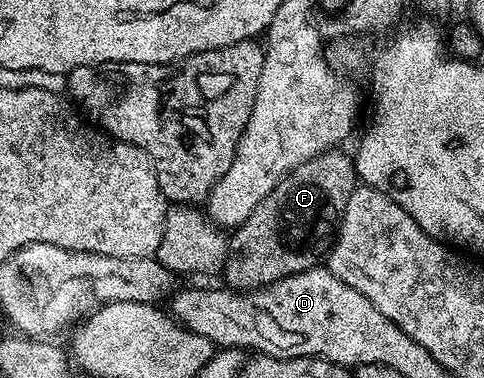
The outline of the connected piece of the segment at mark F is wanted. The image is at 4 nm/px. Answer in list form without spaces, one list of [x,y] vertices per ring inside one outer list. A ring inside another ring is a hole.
[[[335,147],[318,157],[313,157],[308,163],[293,169],[280,183],[248,215],[248,219],[233,230],[228,241],[228,248],[221,266],[220,273],[226,276],[225,284],[234,291],[249,291],[263,289],[266,285],[276,283],[285,277],[303,273],[315,268],[318,261],[329,254],[338,226],[342,224],[344,207],[348,207],[348,199],[352,199],[352,191],[356,187],[354,158],[348,152],[341,153],[341,148]]]

